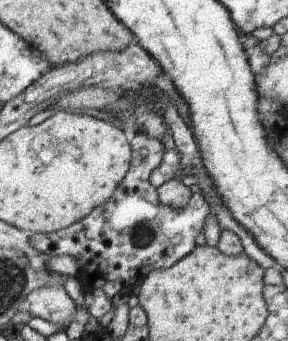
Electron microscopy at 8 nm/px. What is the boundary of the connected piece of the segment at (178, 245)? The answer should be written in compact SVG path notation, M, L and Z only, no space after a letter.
M135 134L130 142L132 161L130 169L116 191L106 202L94 208L90 214L69 228L54 233L30 234L30 245L41 254L51 258L55 256L72 256L79 259L80 270L77 278L82 283L85 294L101 289L108 299L113 299L116 294L130 297L134 290L154 270L168 269L177 264L182 258L189 256L195 250L196 237L203 232L206 217L211 214L209 203L196 192L190 198L186 207L176 209L162 205L157 194L157 189L150 183L150 174L161 164L165 147L158 140L148 138L146 134Z

